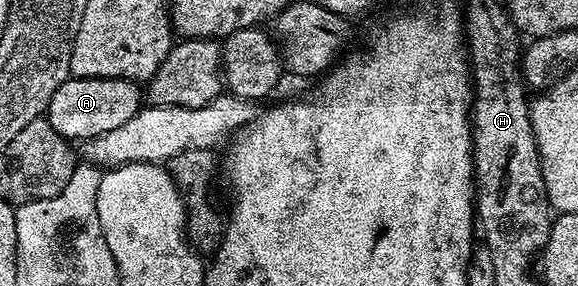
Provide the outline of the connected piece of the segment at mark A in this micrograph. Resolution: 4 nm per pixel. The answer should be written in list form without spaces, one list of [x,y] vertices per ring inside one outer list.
[[[70,77],[55,89],[49,102],[47,118],[51,129],[70,141],[84,141],[107,129],[131,121],[143,106],[143,91],[132,79],[79,79]]]

